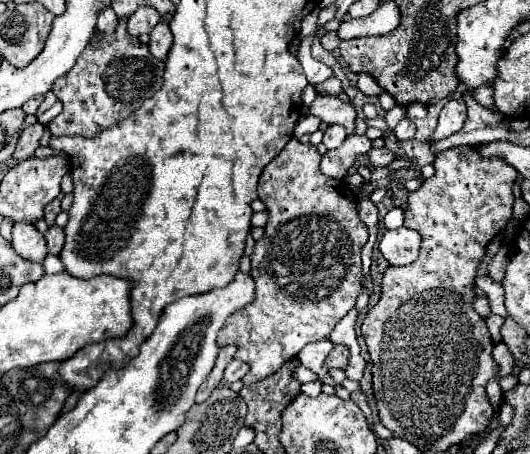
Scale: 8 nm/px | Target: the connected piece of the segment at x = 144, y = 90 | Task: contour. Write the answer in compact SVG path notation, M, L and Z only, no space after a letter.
M118 17L112 33L96 31L98 41L86 47L72 71L54 81L52 93L62 101L64 109L48 123L50 133L94 137L98 131L126 119L162 87L164 61L154 59L148 45L142 45L136 37L130 37L126 23L128 17Z

